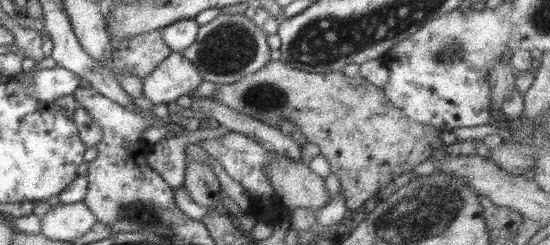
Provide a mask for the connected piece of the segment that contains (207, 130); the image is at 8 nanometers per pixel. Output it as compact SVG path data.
M212 118L209 125L203 125L198 130L177 132L165 137L165 140L152 146L153 152L147 156L147 161L151 169L156 170L173 192L177 193L177 190L185 186L185 171L188 164L185 147L189 143L199 144L209 138L219 138L228 133L228 130Z

